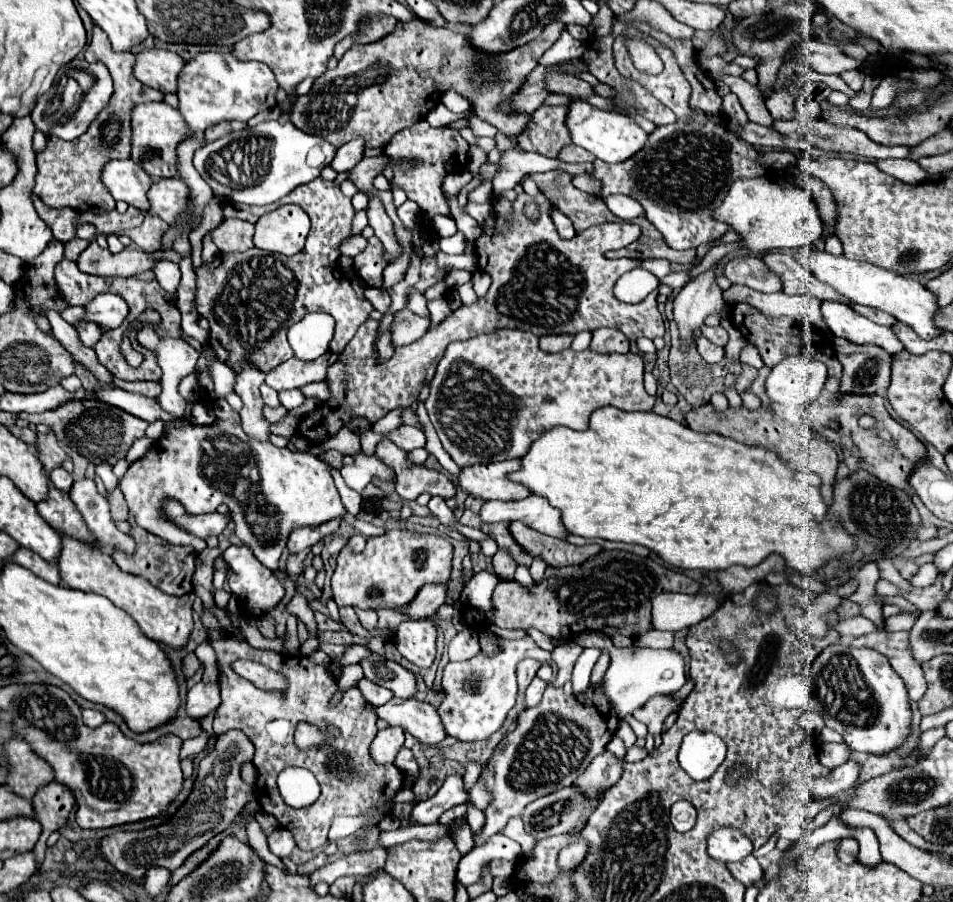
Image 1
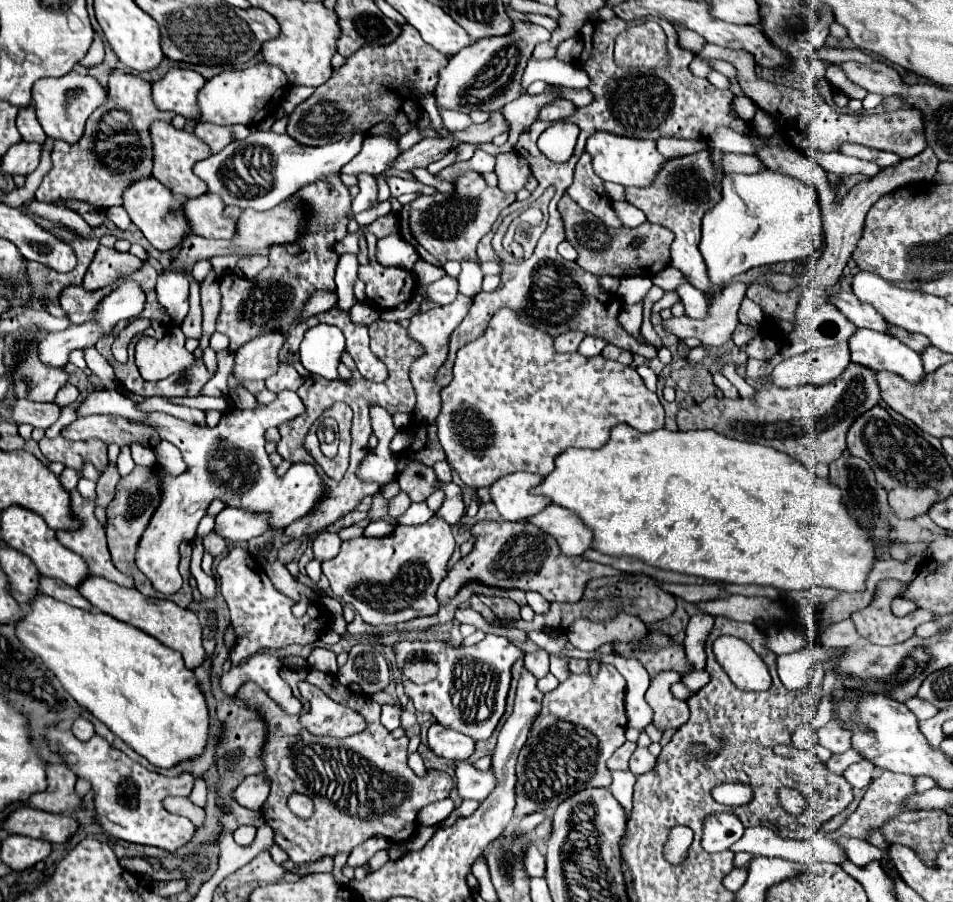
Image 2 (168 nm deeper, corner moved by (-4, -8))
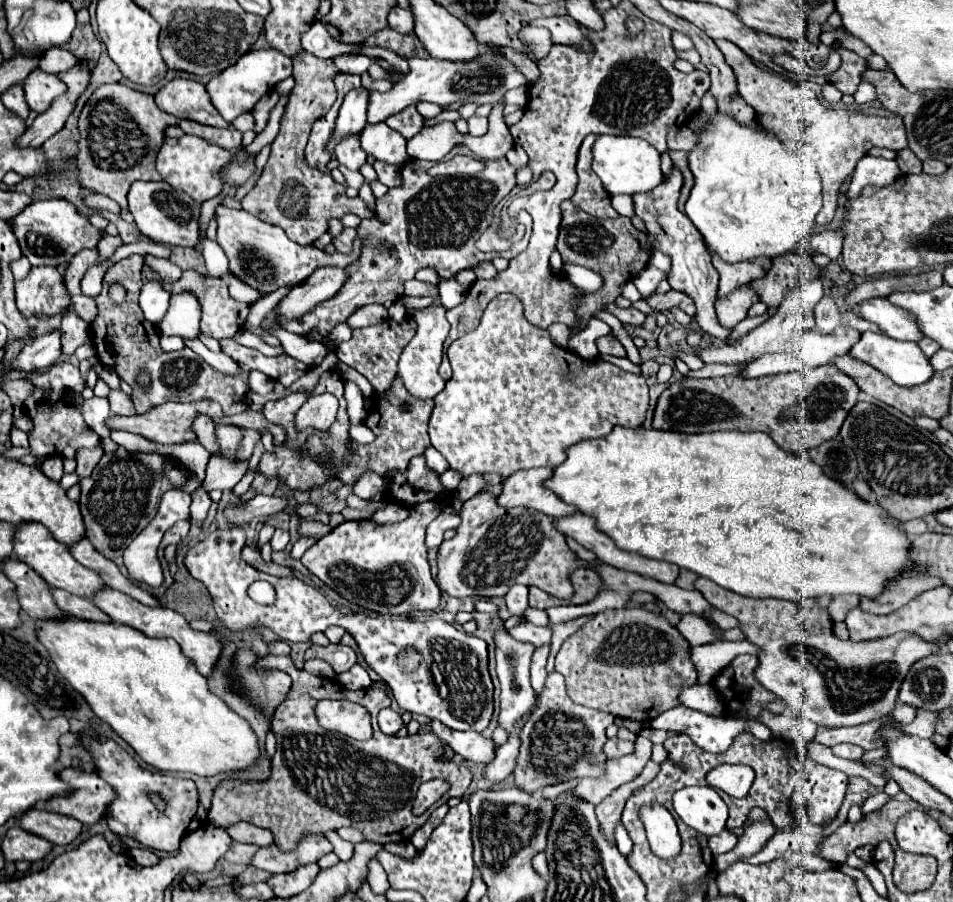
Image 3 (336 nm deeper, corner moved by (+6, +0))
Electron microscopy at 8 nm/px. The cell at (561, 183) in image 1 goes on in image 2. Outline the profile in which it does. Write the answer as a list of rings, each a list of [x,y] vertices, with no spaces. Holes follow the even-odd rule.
[[[570,196],[560,198],[560,214],[566,224],[566,240],[576,248],[578,258],[576,264],[584,270],[588,270],[594,276],[654,276],[660,270],[666,268],[670,262],[670,245],[674,239],[674,234],[667,228],[654,226],[650,222],[640,224],[638,228],[610,228],[608,226],[608,244],[602,250],[602,226],[606,226],[602,220],[596,216],[586,214],[584,210],[576,208],[576,202],[572,202]]]

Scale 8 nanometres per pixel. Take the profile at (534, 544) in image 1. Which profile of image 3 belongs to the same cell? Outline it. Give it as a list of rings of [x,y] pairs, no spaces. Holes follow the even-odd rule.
[[[478,492],[470,500],[464,502],[462,512],[460,512],[460,526],[456,528],[456,536],[452,540],[442,542],[438,550],[438,576],[436,584],[438,588],[448,594],[448,596],[504,596],[514,584],[524,584],[524,586],[536,586],[542,588],[544,592],[570,600],[574,594],[570,576],[578,568],[586,568],[588,564],[602,564],[602,562],[586,562],[578,558],[566,544],[566,538],[562,532],[558,532],[552,526],[552,518],[544,516],[542,512],[532,512],[528,508],[500,508],[496,504],[496,498],[492,498],[488,492]]]

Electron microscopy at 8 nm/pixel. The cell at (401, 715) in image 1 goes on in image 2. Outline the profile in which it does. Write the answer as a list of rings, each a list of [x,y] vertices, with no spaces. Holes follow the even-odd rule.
[[[432,724],[428,730],[428,744],[430,744],[430,750],[438,756],[444,756],[450,760],[468,760],[474,754],[476,742],[442,724]]]

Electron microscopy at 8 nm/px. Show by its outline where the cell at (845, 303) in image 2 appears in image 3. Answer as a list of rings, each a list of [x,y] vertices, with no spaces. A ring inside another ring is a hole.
[[[872,298],[860,302],[858,314],[868,322],[874,322],[890,338],[912,342],[918,342],[922,338],[916,322],[906,312],[900,312],[896,306],[892,306],[886,298]]]

